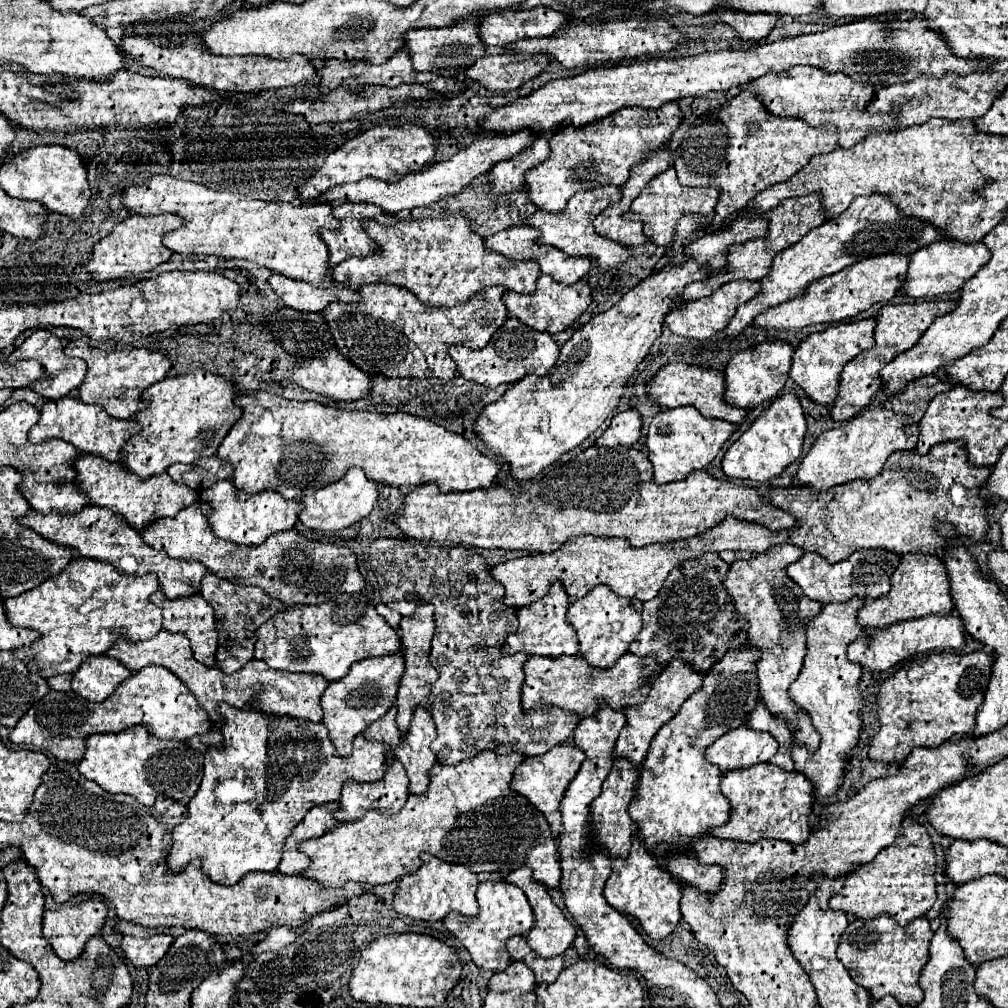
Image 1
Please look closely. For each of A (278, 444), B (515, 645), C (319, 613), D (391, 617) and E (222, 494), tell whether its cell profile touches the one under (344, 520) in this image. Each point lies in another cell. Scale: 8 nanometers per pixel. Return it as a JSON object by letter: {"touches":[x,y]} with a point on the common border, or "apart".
{"A":{"touches":[341,476]},"B":"apart","C":"apart","D":"apart","E":{"touches":[301,510]}}

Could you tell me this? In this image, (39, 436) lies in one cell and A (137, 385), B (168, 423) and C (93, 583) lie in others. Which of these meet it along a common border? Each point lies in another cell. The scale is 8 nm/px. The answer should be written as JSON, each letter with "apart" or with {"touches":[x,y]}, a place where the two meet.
{"A":{"touches":[104,409]},"B":{"touches":[131,436]},"C":"apart"}

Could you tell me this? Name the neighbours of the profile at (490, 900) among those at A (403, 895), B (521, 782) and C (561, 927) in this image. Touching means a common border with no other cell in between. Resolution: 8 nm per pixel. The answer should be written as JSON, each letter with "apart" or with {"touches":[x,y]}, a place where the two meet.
{"A":{"touches":[468,915]},"B":"apart","C":{"touches":[528,900]}}

